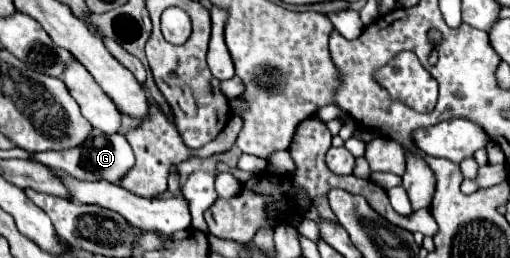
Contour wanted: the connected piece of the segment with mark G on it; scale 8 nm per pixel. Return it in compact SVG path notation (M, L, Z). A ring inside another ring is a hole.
M92 130L88 136L88 142L84 146L76 146L74 150L46 150L34 154L34 160L52 168L60 168L68 172L70 176L78 180L108 180L118 182L132 166L134 166L134 154L130 144L124 140L122 134L104 134L100 130Z

